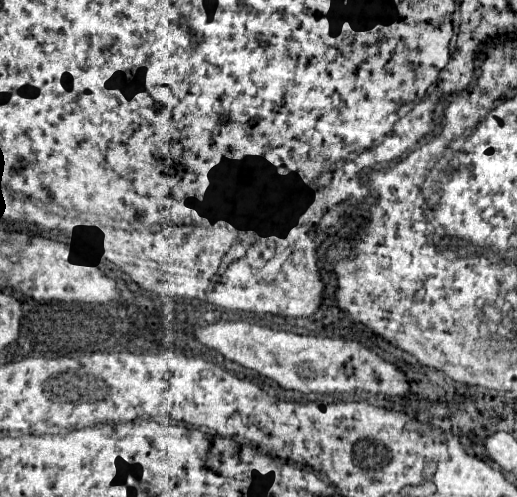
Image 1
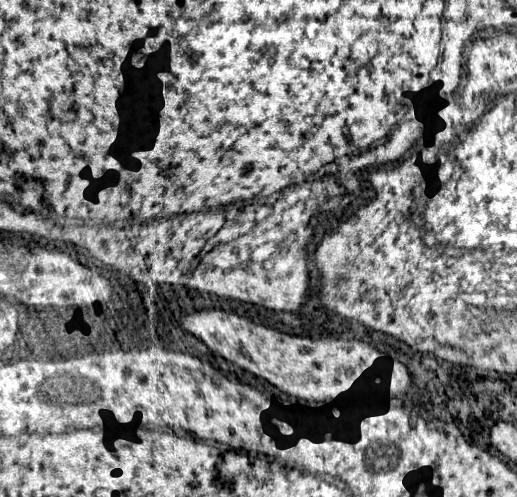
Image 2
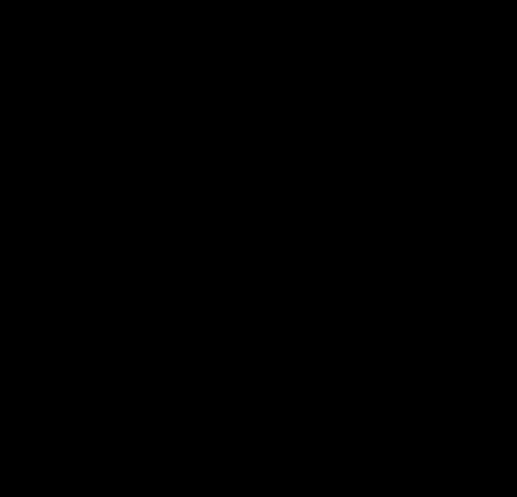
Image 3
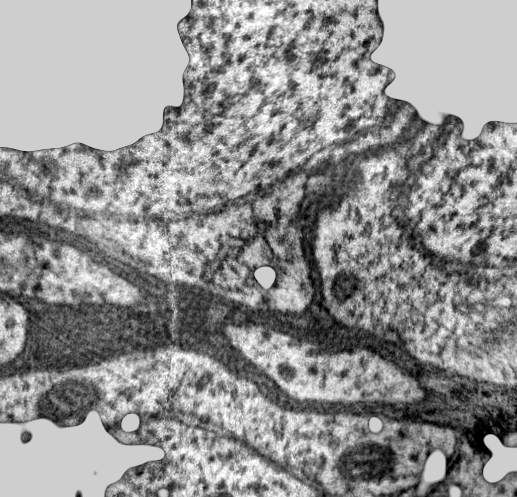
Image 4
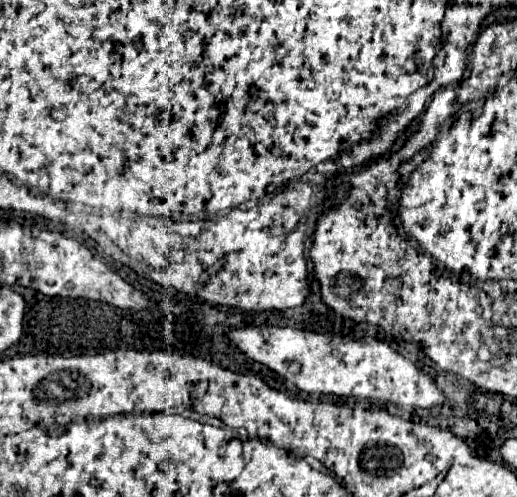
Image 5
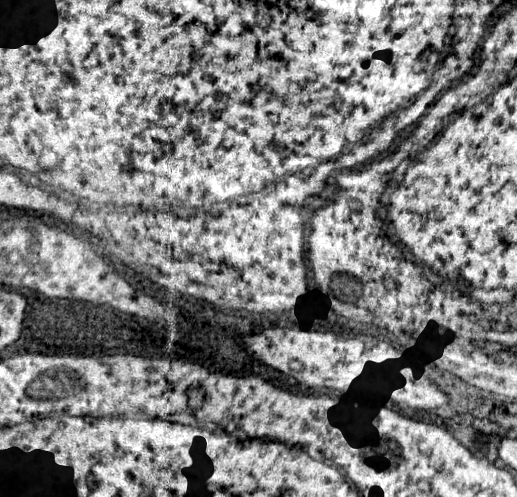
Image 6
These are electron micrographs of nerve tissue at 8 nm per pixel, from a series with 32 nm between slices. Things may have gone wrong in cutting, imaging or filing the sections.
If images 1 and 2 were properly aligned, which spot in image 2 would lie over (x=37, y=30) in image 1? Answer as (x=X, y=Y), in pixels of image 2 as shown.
(x=27, y=37)

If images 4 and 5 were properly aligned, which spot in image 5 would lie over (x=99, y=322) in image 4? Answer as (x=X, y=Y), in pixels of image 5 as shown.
(x=94, y=317)

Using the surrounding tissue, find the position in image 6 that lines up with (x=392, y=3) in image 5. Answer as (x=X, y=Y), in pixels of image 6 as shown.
(x=403, y=3)

